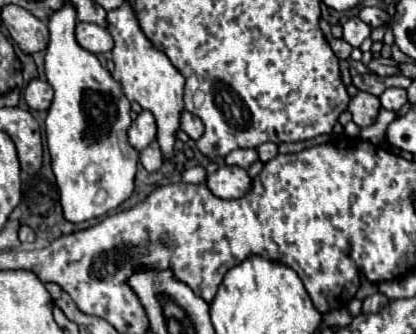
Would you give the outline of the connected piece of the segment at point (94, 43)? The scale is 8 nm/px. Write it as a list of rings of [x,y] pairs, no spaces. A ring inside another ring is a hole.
[[[78,22],[76,24],[76,40],[82,48],[86,48],[88,52],[94,52],[94,54],[112,50],[112,36],[108,34],[106,28],[100,28],[98,24]]]

